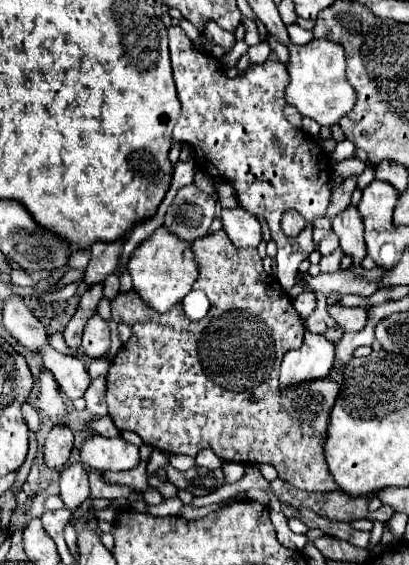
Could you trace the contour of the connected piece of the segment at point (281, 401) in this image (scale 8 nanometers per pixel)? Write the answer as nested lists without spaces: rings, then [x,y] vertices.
[[[223,231],[217,233],[209,233],[197,241],[193,241],[191,249],[197,255],[197,267],[199,267],[199,277],[193,285],[193,289],[199,289],[207,295],[209,299],[209,311],[205,315],[205,319],[199,321],[191,321],[187,319],[185,311],[181,305],[175,305],[169,313],[157,313],[153,309],[149,309],[147,305],[141,305],[141,299],[137,297],[135,291],[129,293],[119,293],[113,303],[113,321],[117,323],[127,323],[131,327],[131,337],[129,341],[119,349],[119,353],[115,355],[109,373],[107,373],[107,405],[109,405],[109,417],[115,421],[115,425],[121,431],[135,431],[145,445],[151,445],[155,449],[165,451],[167,455],[189,455],[195,457],[201,449],[209,447],[217,453],[217,457],[221,457],[223,461],[235,461],[235,463],[267,463],[273,465],[279,473],[279,477],[291,485],[295,485],[297,489],[305,489],[305,491],[335,491],[339,489],[337,483],[333,481],[327,465],[325,465],[325,453],[323,453],[323,441],[325,441],[325,429],[327,429],[327,421],[329,421],[329,411],[337,399],[339,393],[339,385],[335,381],[323,379],[323,381],[311,381],[305,383],[293,391],[283,391],[279,393],[279,365],[283,361],[283,355],[289,349],[295,349],[303,343],[303,321],[297,315],[297,311],[291,305],[291,299],[285,299],[281,287],[277,285],[277,279],[267,275],[263,271],[263,263],[261,257],[257,253],[257,249],[239,249],[235,247],[229,237]]]

